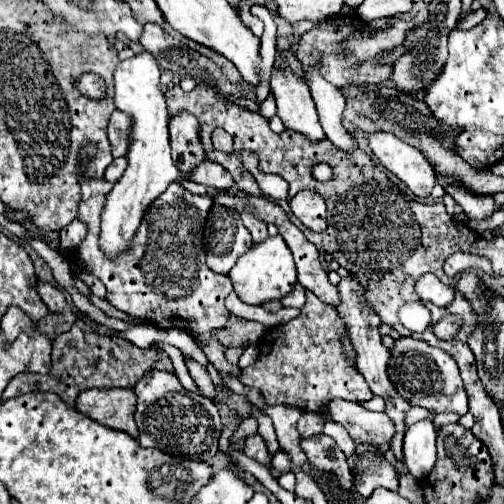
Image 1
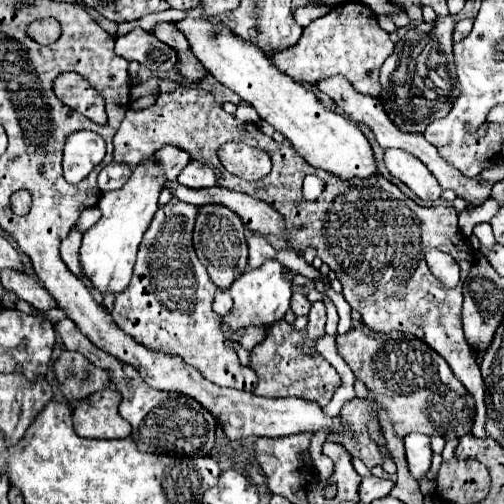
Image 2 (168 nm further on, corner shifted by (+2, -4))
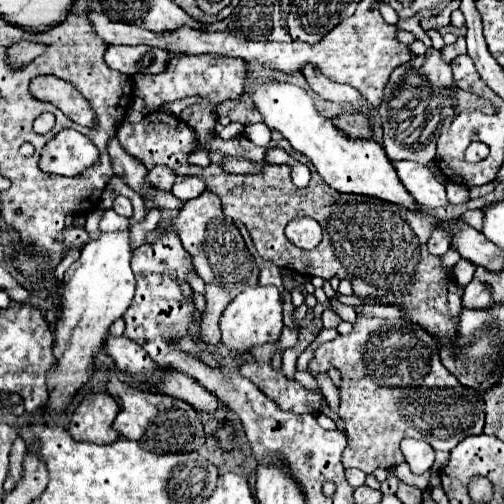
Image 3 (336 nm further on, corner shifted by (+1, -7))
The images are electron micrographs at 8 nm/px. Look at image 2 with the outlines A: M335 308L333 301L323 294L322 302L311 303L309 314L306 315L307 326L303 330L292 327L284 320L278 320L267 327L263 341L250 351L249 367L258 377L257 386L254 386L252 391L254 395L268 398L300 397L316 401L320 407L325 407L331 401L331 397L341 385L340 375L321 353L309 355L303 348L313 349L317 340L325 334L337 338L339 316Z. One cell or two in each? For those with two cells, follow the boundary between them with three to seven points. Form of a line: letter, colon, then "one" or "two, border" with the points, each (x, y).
A: two, border (323, 302), (325, 318), (326, 333)

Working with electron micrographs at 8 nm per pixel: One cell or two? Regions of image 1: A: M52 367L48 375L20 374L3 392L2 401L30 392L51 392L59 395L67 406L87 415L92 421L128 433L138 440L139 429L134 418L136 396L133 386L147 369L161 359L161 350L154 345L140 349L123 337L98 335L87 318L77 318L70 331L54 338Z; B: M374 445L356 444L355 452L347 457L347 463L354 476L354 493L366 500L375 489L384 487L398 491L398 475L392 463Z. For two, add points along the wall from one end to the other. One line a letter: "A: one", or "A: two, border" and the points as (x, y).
A: two, border (131, 388), (87, 388), (76, 397), (74, 406)
B: one

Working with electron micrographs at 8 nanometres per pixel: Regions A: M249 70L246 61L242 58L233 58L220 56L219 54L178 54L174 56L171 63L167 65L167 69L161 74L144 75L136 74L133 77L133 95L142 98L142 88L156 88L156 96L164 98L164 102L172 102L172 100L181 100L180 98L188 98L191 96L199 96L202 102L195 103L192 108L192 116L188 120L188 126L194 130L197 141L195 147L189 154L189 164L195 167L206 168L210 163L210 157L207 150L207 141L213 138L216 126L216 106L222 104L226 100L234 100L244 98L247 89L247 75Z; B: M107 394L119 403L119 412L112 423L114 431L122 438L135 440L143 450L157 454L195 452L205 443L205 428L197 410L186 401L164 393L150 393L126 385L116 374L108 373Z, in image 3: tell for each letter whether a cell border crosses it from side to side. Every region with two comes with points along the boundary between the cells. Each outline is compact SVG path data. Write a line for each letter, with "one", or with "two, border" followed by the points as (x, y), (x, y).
A: one
B: one

